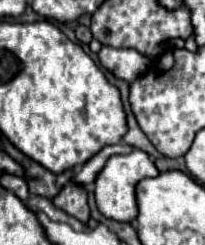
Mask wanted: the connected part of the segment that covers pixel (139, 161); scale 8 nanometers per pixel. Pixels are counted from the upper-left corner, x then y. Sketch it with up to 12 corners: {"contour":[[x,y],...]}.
{"contour":[[143,150],[111,156],[95,180],[99,212],[137,216],[135,184],[159,170]]}

